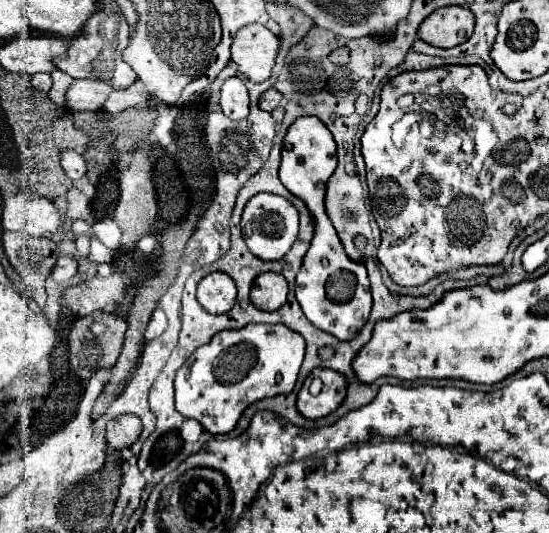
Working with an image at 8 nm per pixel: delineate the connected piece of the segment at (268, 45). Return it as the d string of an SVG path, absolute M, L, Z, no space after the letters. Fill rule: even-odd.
M250 23L250 25L244 25L234 41L232 41L232 61L238 65L238 71L244 73L252 83L262 83L270 77L272 73L272 67L274 67L274 59L276 59L276 53L278 53L278 47L280 47L280 41L276 35L272 35L268 29L264 29L264 25L260 23Z

